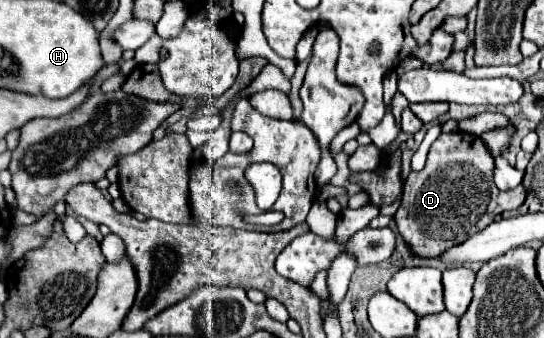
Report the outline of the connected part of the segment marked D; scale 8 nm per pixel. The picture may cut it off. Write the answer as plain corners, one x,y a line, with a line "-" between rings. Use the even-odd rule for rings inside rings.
453,131
443,133
429,149
427,163
419,173
409,173
403,185
403,201
401,207
395,213
395,223
401,233
401,237
411,245
413,253
419,257
435,257
445,253
447,249
461,245
471,235
479,233
487,225
495,221
497,215
501,215
505,209
519,209
527,197
527,191
523,185
515,187
513,191
499,191
493,183
493,155
485,147
483,139
471,133

